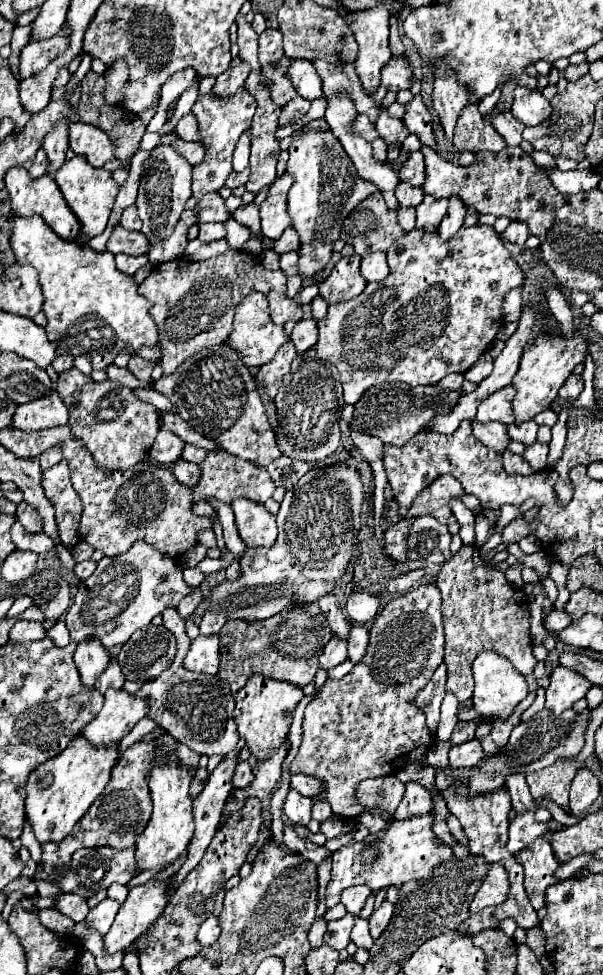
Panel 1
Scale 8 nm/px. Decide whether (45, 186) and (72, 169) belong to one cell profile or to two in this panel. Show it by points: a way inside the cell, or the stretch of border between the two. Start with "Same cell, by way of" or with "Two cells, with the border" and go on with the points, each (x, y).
Two cells, with the border (52, 175), (69, 208), (73, 210), (81, 223), (82, 232), (77, 243)

